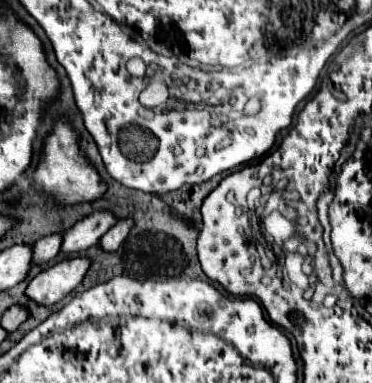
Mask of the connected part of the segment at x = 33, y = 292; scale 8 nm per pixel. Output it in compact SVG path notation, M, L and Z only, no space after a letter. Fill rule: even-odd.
M73 257L55 263L53 267L41 271L35 279L31 279L27 287L27 297L37 301L39 305L59 303L67 293L71 293L85 277L91 267L91 259Z

